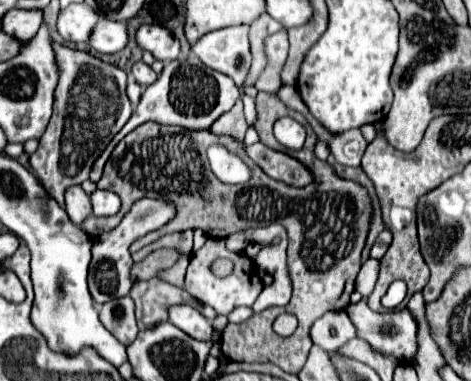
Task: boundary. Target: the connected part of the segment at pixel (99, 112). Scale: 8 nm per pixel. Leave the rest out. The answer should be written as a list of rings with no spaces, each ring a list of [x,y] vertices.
[[[52,40],[58,66],[58,86],[54,92],[54,114],[46,132],[40,138],[38,150],[30,156],[30,170],[40,180],[50,198],[60,206],[64,190],[72,184],[82,184],[90,176],[94,160],[102,148],[118,134],[132,114],[126,96],[126,72],[114,64],[102,62],[90,52],[62,46]]]

